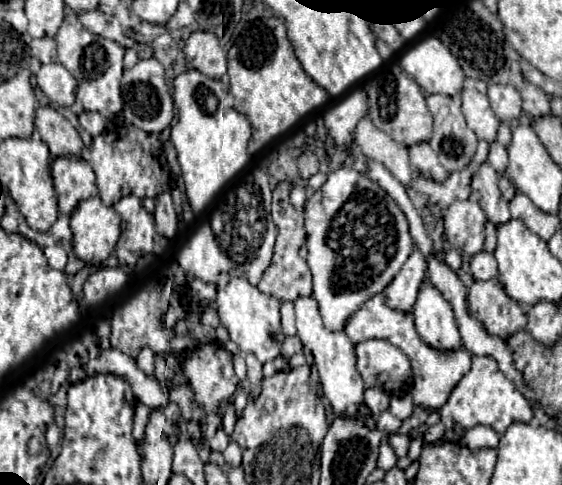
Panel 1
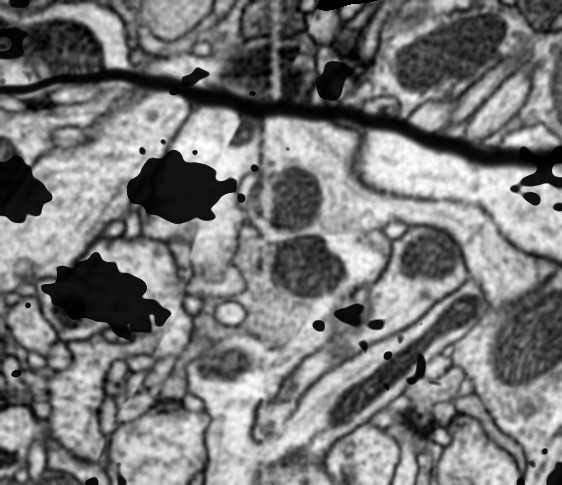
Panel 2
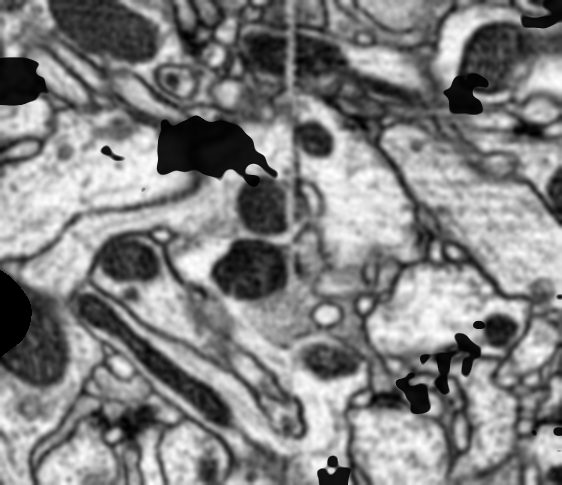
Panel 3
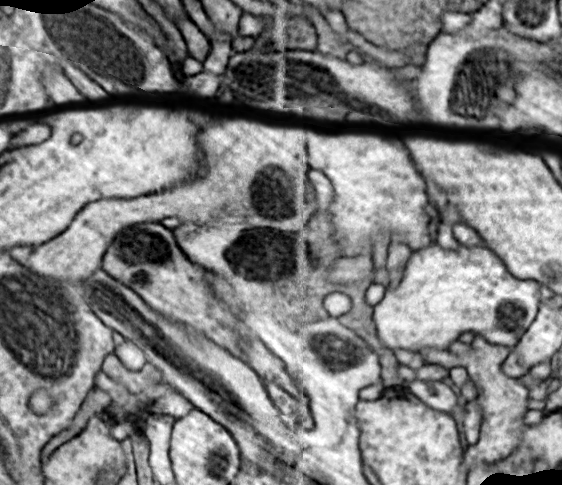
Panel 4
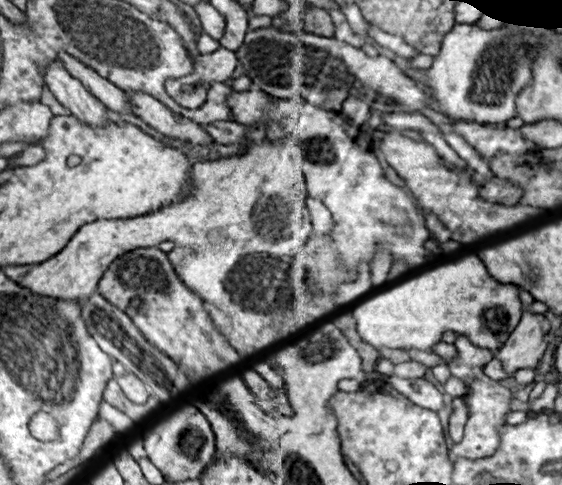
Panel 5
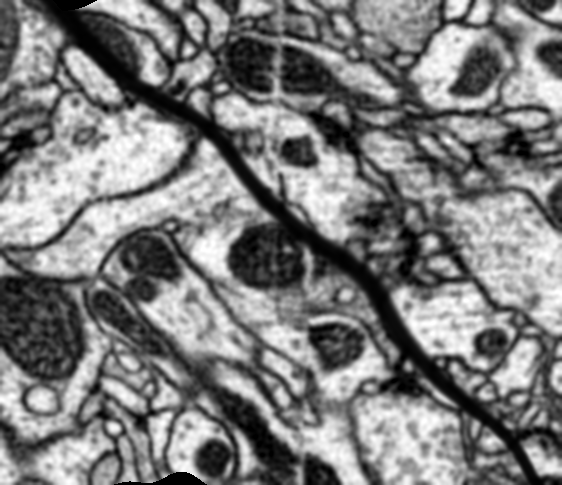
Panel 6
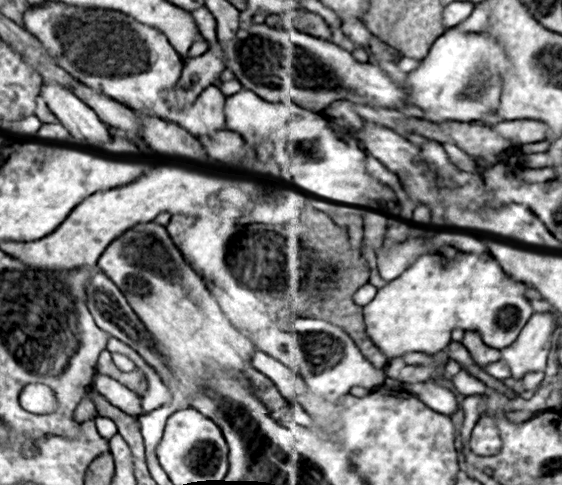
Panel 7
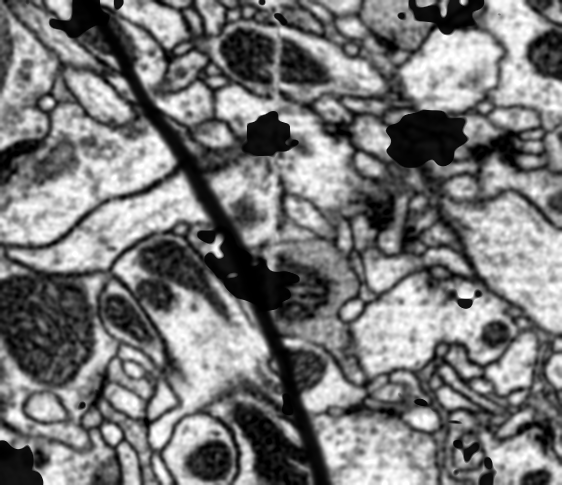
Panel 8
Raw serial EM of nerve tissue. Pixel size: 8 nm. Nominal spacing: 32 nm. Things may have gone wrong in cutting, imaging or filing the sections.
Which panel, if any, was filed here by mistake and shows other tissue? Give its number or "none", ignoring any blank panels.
1

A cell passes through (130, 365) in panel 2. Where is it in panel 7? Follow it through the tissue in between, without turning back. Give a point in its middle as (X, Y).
(409, 374)

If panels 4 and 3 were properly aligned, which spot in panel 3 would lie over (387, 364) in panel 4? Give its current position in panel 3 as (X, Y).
(377, 372)

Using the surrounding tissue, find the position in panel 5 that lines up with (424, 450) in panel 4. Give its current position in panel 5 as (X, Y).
(407, 445)

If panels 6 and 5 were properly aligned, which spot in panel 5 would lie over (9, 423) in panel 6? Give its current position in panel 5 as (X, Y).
(13, 451)

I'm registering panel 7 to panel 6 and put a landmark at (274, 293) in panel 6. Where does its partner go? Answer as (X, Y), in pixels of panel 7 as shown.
(262, 296)

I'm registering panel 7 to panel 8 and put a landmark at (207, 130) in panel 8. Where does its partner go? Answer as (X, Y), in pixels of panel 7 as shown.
(221, 143)

